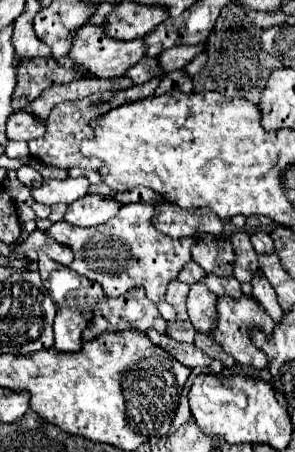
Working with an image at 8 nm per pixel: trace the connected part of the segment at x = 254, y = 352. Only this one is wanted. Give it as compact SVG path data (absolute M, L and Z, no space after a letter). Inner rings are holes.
M222 296L218 298L218 326L216 330L212 332L214 340L224 348L226 354L230 354L238 364L242 366L252 366L256 370L264 370L268 366L268 358L264 356L264 352L260 348L256 348L252 344L252 338L250 338L250 332L252 332L252 326L262 330L264 334L272 334L274 330L274 322L272 318L264 312L264 308L260 306L258 300L250 298L250 296L242 296L240 300L230 300L228 296Z

